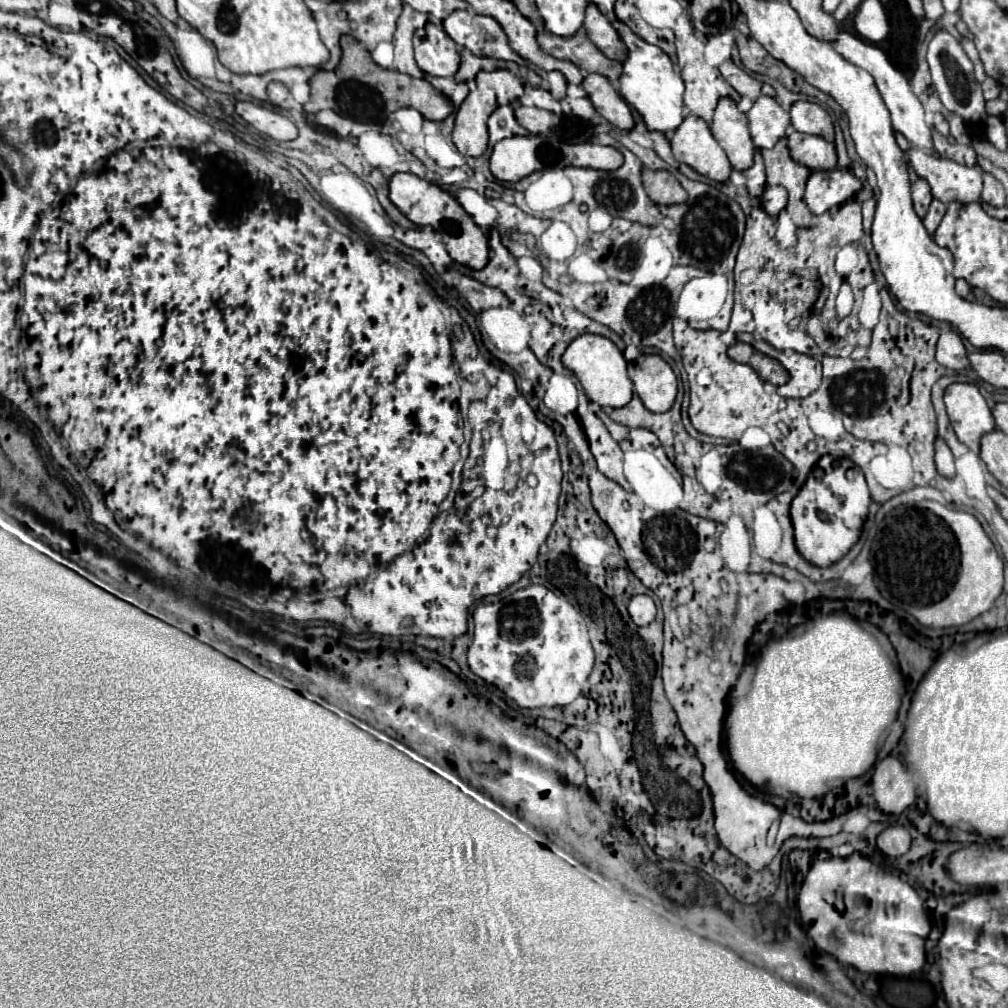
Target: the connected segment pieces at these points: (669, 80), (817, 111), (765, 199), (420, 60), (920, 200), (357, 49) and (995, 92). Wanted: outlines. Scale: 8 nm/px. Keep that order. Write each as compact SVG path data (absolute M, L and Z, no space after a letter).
M615 19L611 23L615 31L621 35L623 43L629 49L629 55L623 63L623 75L619 77L619 95L635 107L635 111L643 117L643 123L649 131L661 131L661 133L671 133L675 131L683 119L683 81L675 73L671 59L655 45L649 45L641 37L637 37L623 21Z
M797 101L789 113L791 113L791 123L799 133L819 135L825 137L827 141L835 139L833 121L821 105L811 101Z
M765 187L761 195L761 205L769 215L777 215L787 205L787 191L783 187Z
M427 23L415 31L415 61L419 69L433 77L453 77L459 69L459 53L453 39L437 25Z
M917 179L917 181L913 183L913 205L915 205L915 213L917 213L919 217L923 217L923 215L927 213L929 205L931 205L931 201L933 201L931 187L927 185L927 181Z
M351 35L341 37L341 49L343 49L343 57L335 71L319 69L311 77L311 101L305 105L307 113L333 109L335 113L355 119L355 121L361 121L361 123L383 123L387 119L387 115L397 111L399 107L413 107L425 119L431 119L431 121L443 121L445 117L449 117L453 113L453 103L441 91L437 91L433 85L429 85L425 79L405 77L407 83L399 85L401 73L381 69L379 65L375 65L369 51L365 49L365 45L355 41Z
M987 77L987 79L981 83L981 87L983 87L983 93L985 93L985 99L995 99L995 97L999 97L999 93L1001 93L1001 85L999 85L995 79L991 79L991 77Z

